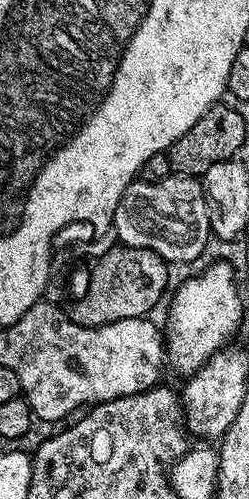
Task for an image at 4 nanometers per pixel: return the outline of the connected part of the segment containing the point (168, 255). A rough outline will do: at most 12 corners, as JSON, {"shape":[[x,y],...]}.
{"shape":[[198,178],[139,179],[111,227],[166,263],[211,241]]}

